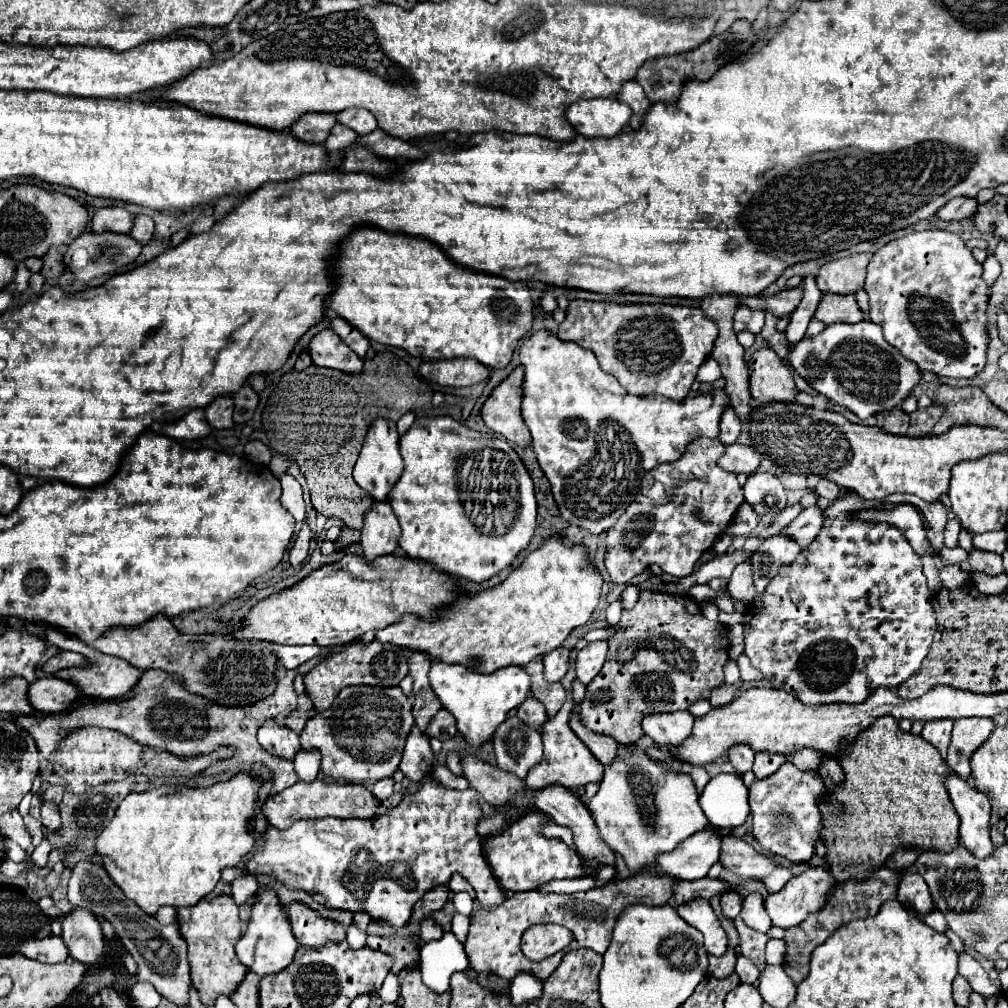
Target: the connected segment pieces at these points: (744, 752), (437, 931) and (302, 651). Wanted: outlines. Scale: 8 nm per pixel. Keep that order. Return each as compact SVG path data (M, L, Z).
M732 745L728 749L730 755L730 763L736 769L736 773L746 773L752 769L752 761L754 761L754 751L748 745Z
M424 919L420 925L420 939L422 941L432 941L432 939L440 939L442 935L442 927L434 921L434 919Z
M264 643L266 649L272 649L278 657L278 665L286 667L286 669L296 669L302 663L310 661L312 657L318 655L326 655L328 649L318 647L318 645L292 645L292 647L284 647L284 645L272 645L272 643Z

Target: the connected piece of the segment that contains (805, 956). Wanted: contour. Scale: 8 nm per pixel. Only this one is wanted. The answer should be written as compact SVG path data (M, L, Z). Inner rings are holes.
M786 941L786 959L784 959L784 971L786 975L798 985L808 975L810 955L820 945L818 941Z

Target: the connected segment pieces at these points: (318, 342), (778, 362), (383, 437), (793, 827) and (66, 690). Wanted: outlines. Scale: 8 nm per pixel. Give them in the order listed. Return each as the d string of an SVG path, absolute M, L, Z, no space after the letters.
M332 329L320 331L310 341L308 353L318 367L330 367L344 373L362 373L364 369L362 359Z
M760 349L752 355L750 393L758 405L766 403L794 403L796 385L792 371L772 349Z
M388 419L374 421L372 427L370 427L370 431L368 431L368 435L366 435L366 439L364 439L360 457L356 461L354 481L374 501L388 501L388 495L390 495L392 487L398 483L402 471L404 471L404 463L402 463L402 457L400 457L400 451L398 451L396 425L392 421L388 421Z
M784 763L774 775L756 779L750 785L750 809L752 809L752 835L754 839L774 855L786 857L792 863L806 863L814 855L814 845L820 839L822 815L818 803L826 793L820 775L812 771L800 771L792 763Z
M52 675L38 677L36 683L30 683L28 687L28 701L38 713L62 713L78 699L78 695L80 693L72 683Z

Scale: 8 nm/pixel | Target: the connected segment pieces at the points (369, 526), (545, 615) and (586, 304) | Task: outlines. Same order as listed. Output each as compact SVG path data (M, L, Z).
M374 503L364 517L362 549L364 559L374 561L380 555L394 553L398 549L400 523L388 503Z
M550 537L548 541L544 541L540 549L530 553L524 559L524 563L516 571L512 571L508 579L502 581L498 587L486 589L478 595L460 597L454 603L454 607L448 607L444 617L436 621L424 621L424 619L406 615L402 621L388 625L386 629L380 629L374 639L380 643L394 643L400 647L408 647L412 651L420 651L428 655L432 661L460 663L480 673L494 673L508 665L524 667L534 657L546 655L548 651L560 647L572 629L584 625L592 617L600 599L602 583L604 579L600 571L588 559L588 553L582 545L564 547L560 537Z
M576 299L566 311L558 337L590 349L598 357L600 369L614 375L632 395L662 395L682 401L690 393L698 367L712 353L718 327L696 307L616 305Z

